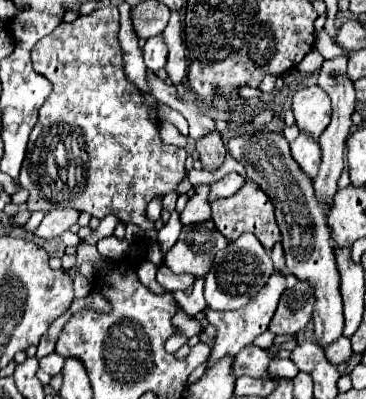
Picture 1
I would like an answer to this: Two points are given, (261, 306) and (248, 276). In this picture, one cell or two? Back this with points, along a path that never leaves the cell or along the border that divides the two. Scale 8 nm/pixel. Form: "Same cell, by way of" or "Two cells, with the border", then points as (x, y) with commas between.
Two cells, with the border (207, 306), (216, 311), (240, 310), (248, 306), (249, 302), (253, 301), (257, 294), (260, 294), (261, 288), (265, 286), (271, 274), (275, 271)

